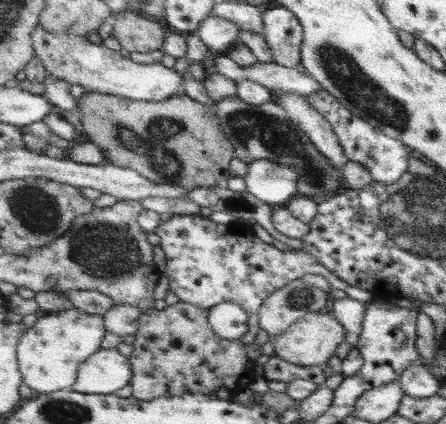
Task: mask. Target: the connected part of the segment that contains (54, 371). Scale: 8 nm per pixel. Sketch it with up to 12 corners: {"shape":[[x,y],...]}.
{"shape":[[42,315],[18,348],[36,395],[73,390],[102,315]]}

